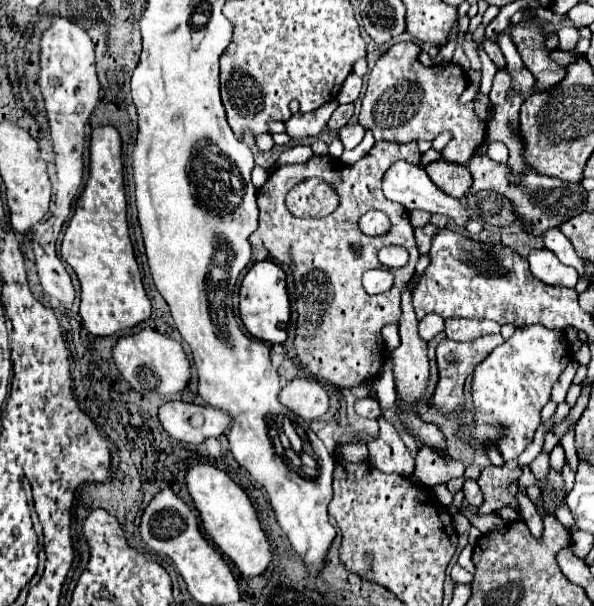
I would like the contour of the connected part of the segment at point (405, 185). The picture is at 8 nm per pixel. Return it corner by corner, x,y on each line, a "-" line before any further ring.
395,163
395,167
389,167
385,177
383,177
383,195
389,199
389,201
395,201
395,203
401,203
407,211
413,211
413,209
423,209
423,211
429,211
429,213
441,213
441,215
447,215
451,217
459,229
465,229
467,221
469,221
469,215
465,211
465,207
449,197
447,193
443,193
439,187
435,187
435,183
429,179
429,175
425,173
425,169
421,167
411,167
411,163

